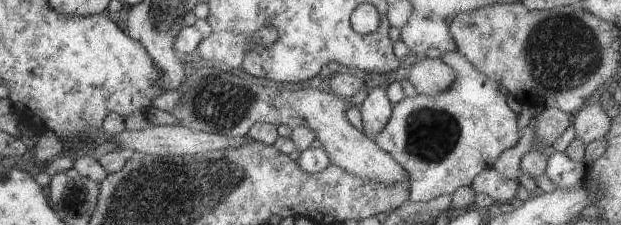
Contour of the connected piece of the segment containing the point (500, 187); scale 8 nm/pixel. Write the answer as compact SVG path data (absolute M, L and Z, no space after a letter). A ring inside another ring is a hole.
M494 167L483 170L473 181L471 187L477 192L484 192L498 203L515 202L515 194L520 183L504 177Z

